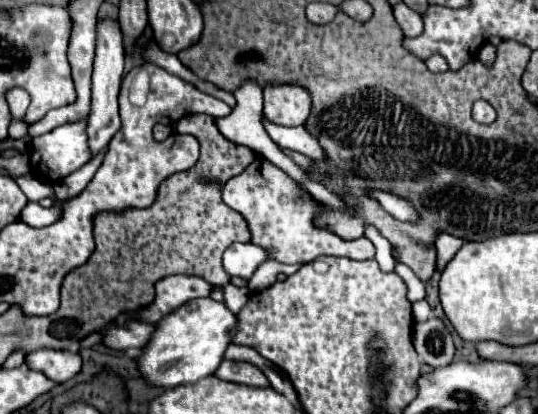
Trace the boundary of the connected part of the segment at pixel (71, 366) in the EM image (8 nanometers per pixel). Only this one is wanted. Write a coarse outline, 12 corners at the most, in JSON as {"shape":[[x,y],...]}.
{"shape":[[27,353],[27,365],[65,383],[81,371],[79,353]]}

